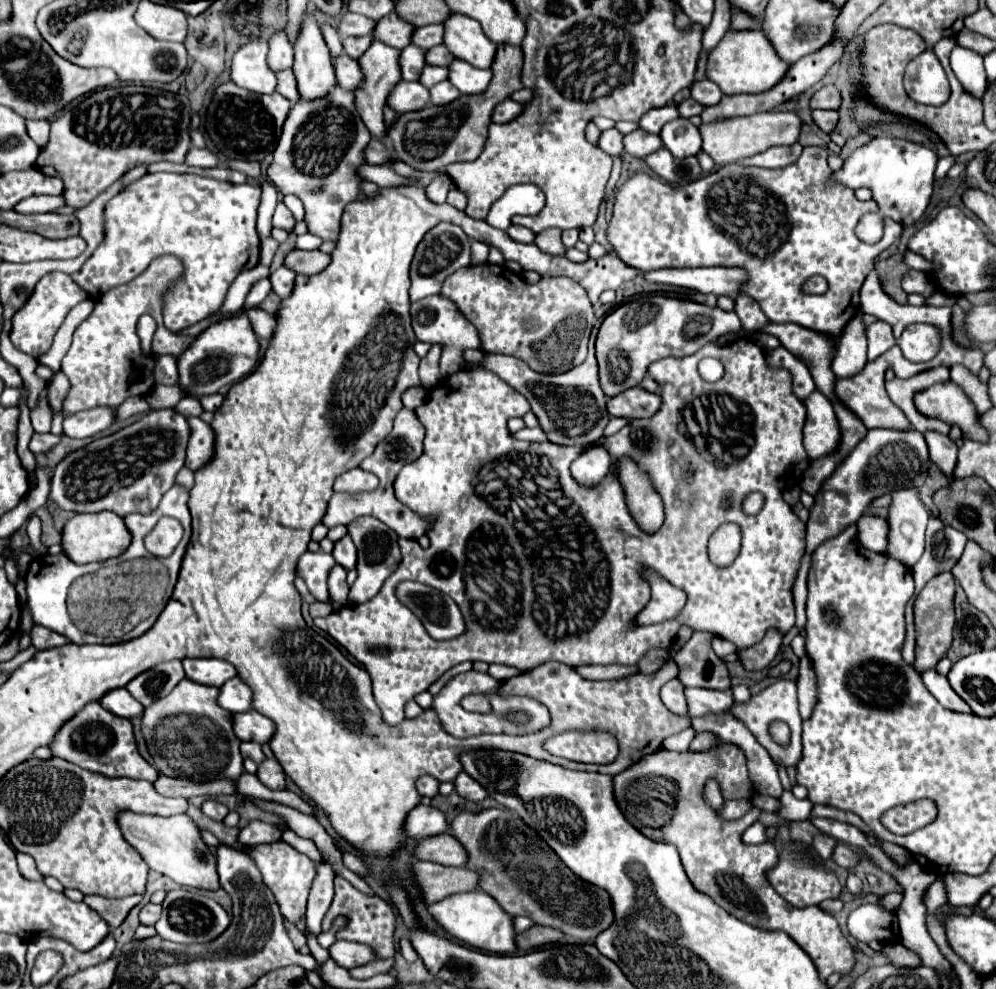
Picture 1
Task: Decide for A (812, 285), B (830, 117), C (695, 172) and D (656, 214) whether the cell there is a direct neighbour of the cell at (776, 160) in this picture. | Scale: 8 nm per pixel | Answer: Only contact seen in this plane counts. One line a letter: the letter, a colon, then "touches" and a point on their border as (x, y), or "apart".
A: apart
B: apart
C: apart
D: touches (776, 167)

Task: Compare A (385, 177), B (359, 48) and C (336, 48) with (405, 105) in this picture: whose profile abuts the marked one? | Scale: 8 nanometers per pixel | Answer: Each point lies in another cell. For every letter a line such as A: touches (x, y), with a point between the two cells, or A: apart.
A: apart
B: apart
C: apart

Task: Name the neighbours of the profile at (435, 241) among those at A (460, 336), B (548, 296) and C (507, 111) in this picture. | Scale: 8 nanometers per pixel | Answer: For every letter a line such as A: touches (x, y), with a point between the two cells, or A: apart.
A: touches (425, 296)
B: touches (451, 274)
C: apart

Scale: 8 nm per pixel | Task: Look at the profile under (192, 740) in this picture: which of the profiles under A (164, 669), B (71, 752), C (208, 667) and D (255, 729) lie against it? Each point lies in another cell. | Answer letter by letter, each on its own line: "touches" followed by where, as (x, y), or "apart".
A: touches (167, 694)
B: touches (155, 768)
C: touches (200, 683)
D: touches (233, 728)

